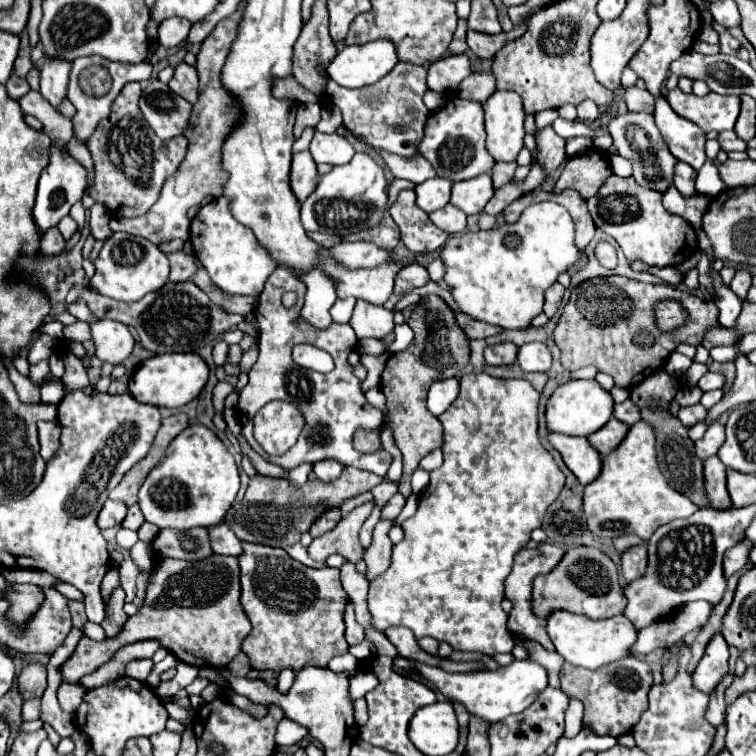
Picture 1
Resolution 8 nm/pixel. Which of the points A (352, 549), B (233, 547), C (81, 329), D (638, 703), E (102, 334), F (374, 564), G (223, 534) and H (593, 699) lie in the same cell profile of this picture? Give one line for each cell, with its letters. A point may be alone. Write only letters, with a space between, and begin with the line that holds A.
A
B G
C
D H
E
F

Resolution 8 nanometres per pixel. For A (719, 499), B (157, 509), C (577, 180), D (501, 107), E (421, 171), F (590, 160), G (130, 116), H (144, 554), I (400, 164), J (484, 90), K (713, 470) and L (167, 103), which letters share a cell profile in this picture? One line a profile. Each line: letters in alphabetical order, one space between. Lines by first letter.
A K
B
C F
D
E I
G
H
J
L

